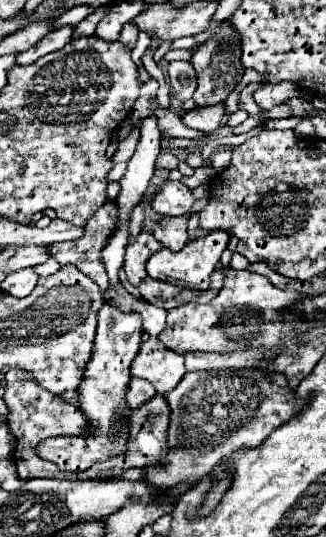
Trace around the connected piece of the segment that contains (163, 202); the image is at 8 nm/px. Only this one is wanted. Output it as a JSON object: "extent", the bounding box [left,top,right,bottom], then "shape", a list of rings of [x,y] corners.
{"extent":[151,180,195,216],"shape":[[[167,180],[159,186],[151,206],[155,212],[165,216],[181,216],[191,210],[193,202],[195,202],[195,196],[191,188],[187,188],[183,182]]]}

